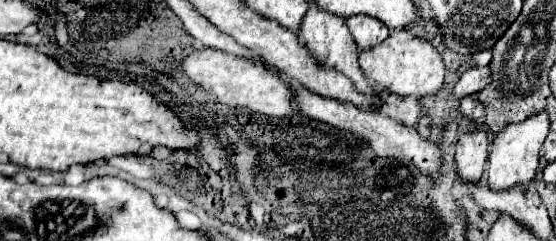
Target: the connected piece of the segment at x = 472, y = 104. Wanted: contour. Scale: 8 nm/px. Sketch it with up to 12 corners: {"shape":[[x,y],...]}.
{"shape":[[476,96],[460,100],[462,118],[482,128],[486,112]]}

